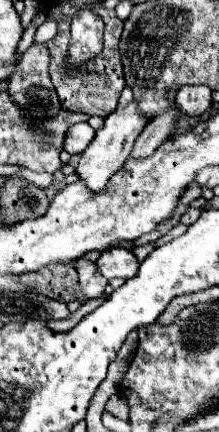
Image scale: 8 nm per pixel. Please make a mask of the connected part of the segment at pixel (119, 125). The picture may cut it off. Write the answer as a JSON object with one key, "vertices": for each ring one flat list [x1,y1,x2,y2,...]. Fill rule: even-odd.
{"vertices":[[131,101,125,109,117,109,115,113,111,113,105,119,105,125,95,133,95,139,81,153,81,159,77,165,77,175,87,185,87,189,91,189,91,193,99,193,99,189,103,189,107,185,111,175,123,167,123,161,129,157,129,151,131,151,135,139,141,135,145,125,147,125,147,119,137,111,135,101]]}

